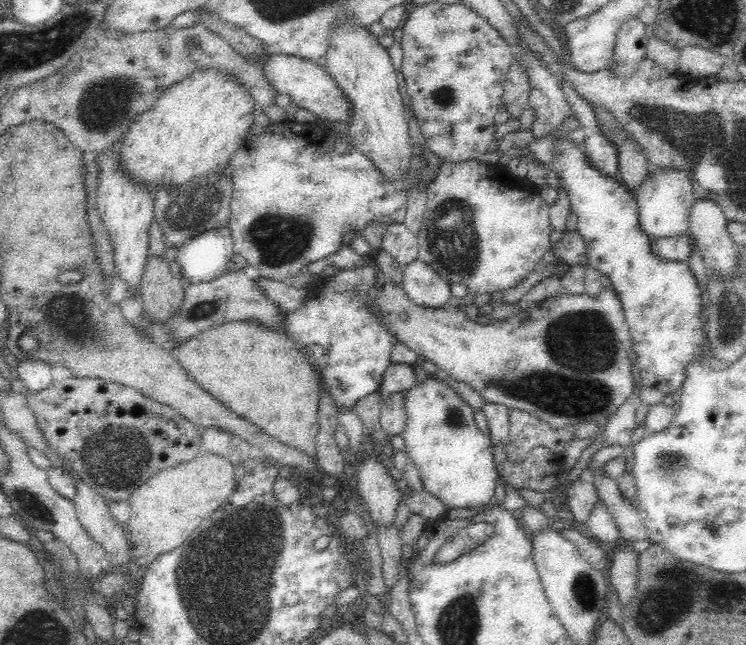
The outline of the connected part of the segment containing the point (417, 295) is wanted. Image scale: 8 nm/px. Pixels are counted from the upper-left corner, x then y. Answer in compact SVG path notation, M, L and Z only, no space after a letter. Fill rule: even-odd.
M419 259L403 268L404 293L412 303L425 308L441 308L451 298L451 285Z

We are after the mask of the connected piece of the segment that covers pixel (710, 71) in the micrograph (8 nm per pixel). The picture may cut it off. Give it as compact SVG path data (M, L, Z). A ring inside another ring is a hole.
M696 45L684 46L678 52L680 73L696 78L717 75L729 59L728 56L722 56Z

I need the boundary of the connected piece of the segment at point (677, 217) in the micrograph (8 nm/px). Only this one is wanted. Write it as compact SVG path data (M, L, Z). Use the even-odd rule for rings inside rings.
M652 165L644 182L636 188L635 195L640 228L651 238L651 241L657 240L657 238L678 237L687 234L690 210L695 200L691 176L687 170L660 168Z

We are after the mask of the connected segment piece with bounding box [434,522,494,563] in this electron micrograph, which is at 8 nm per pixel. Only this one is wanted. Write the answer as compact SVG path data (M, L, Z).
M486 522L475 523L462 528L444 540L442 547L434 556L434 561L436 563L452 562L462 553L470 552L479 544L486 542L493 534L494 528Z

